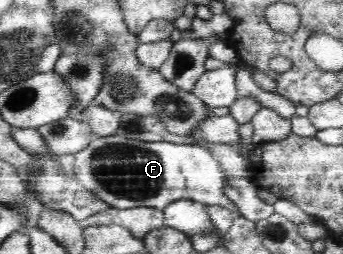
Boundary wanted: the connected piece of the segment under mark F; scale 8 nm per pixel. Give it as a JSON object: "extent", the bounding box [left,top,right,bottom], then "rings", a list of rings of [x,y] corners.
{"extent":[70,135,239,215],"rings":[[[120,135],[99,137],[95,136],[83,151],[78,151],[70,157],[73,176],[92,195],[102,199],[116,209],[134,209],[135,207],[149,207],[163,211],[172,201],[178,199],[194,199],[206,205],[222,205],[230,209],[234,215],[239,215],[237,208],[224,198],[221,177],[224,171],[220,170],[214,154],[202,148],[190,145],[181,145],[166,141],[140,141],[128,139]]]}

